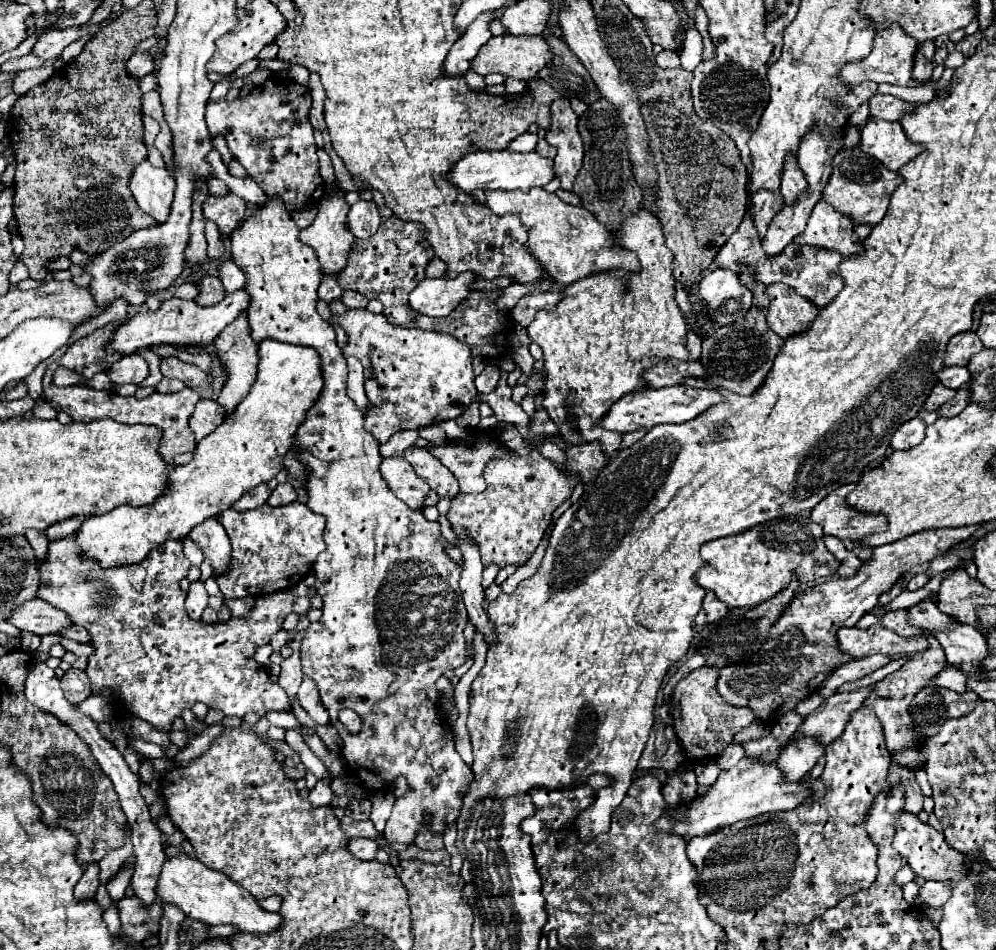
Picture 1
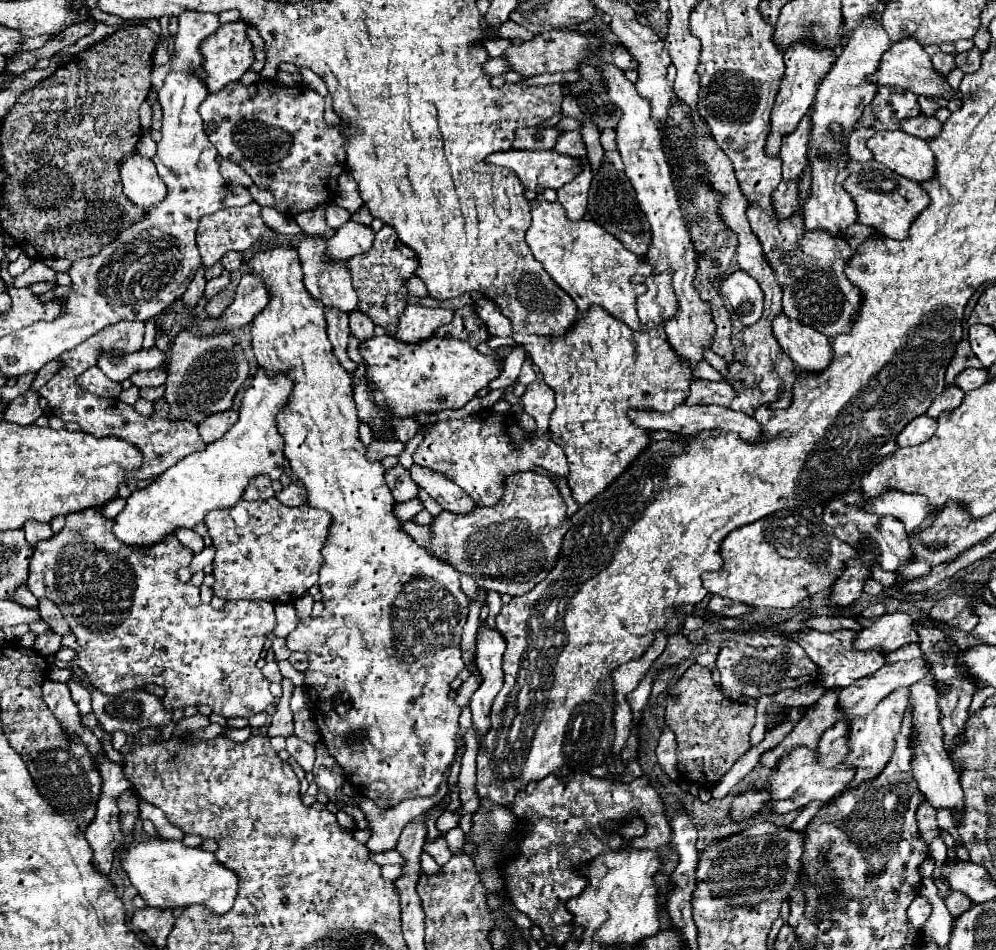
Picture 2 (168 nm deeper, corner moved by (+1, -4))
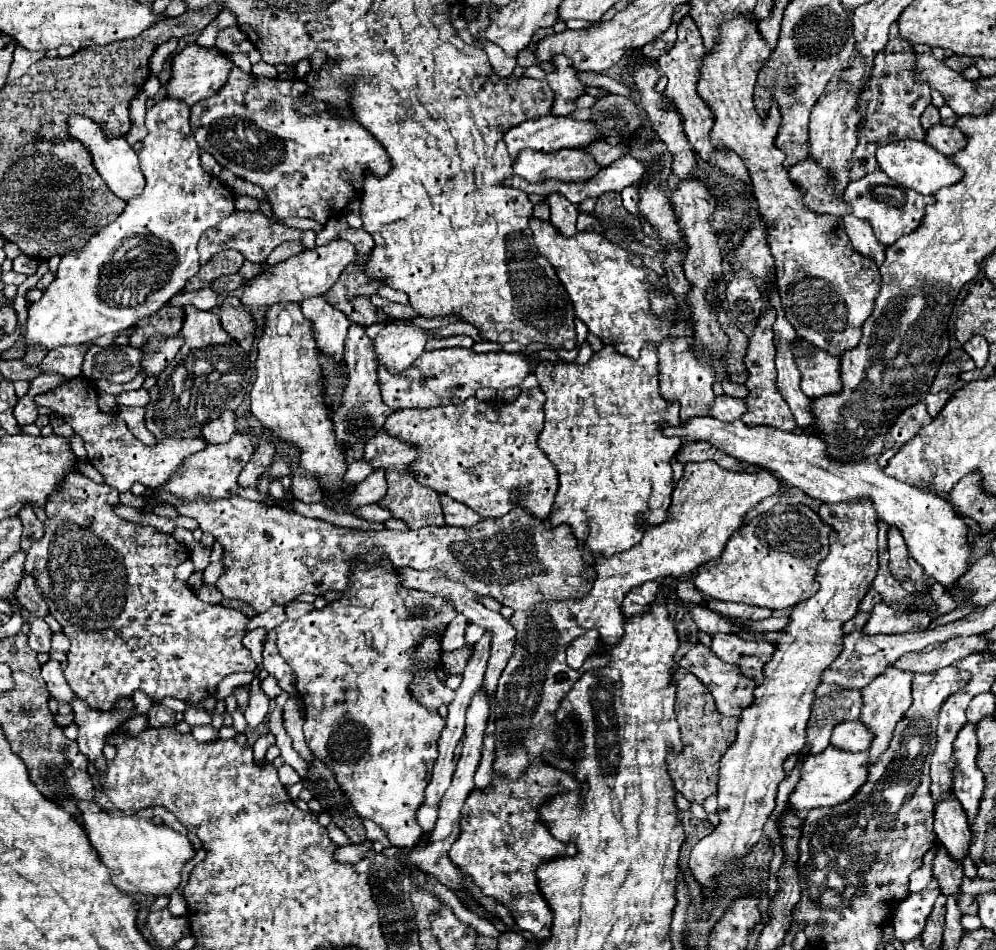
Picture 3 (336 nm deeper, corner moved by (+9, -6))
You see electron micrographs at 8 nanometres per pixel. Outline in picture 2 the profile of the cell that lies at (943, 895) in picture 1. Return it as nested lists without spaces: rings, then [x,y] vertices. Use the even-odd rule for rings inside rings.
[[[951,890],[951,892],[943,898],[943,902],[945,902],[947,910],[951,912],[951,916],[957,916],[957,914],[969,910],[969,906],[971,906],[971,900],[969,900],[965,894],[957,892],[957,890]]]

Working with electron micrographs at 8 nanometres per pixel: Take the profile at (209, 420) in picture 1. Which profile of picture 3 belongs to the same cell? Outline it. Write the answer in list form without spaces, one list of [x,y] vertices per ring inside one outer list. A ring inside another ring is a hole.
[[[223,412],[217,420],[211,420],[209,424],[205,424],[205,428],[201,430],[205,436],[205,442],[209,444],[221,444],[221,442],[229,442],[233,434],[237,434],[237,416],[235,412]]]

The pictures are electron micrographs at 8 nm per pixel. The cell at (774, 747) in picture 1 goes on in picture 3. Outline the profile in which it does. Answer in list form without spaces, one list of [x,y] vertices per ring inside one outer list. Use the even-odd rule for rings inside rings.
[[[861,690],[833,692],[823,698],[815,698],[813,716],[809,720],[807,742],[811,742],[811,754],[823,752],[829,746],[831,730],[845,720],[857,720],[861,714],[863,696]]]

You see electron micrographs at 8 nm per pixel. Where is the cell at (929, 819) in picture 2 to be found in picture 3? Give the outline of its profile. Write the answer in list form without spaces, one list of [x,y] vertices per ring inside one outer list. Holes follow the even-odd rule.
[[[937,844],[937,856],[933,860],[933,876],[941,884],[941,892],[945,896],[959,896],[961,894],[961,882],[963,882],[963,868],[957,864],[947,850]]]

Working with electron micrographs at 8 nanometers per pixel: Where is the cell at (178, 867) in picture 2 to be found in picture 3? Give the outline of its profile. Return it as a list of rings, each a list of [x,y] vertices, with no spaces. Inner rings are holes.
[[[79,802],[79,812],[81,812],[81,824],[85,832],[89,834],[89,840],[93,848],[99,852],[101,862],[111,870],[111,882],[127,892],[127,894],[155,894],[155,896],[169,896],[173,890],[177,890],[179,880],[181,880],[181,870],[185,864],[195,856],[193,846],[189,844],[187,836],[171,830],[165,824],[155,824],[149,818],[137,818],[137,816],[113,816],[105,808],[101,808],[95,802]]]

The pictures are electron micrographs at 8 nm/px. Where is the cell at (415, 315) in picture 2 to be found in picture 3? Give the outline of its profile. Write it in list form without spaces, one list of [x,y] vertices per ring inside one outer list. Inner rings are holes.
[[[393,322],[387,324],[373,338],[375,360],[385,366],[389,374],[401,374],[407,370],[417,356],[423,352],[425,342],[429,340],[429,332],[415,328],[411,322]]]

